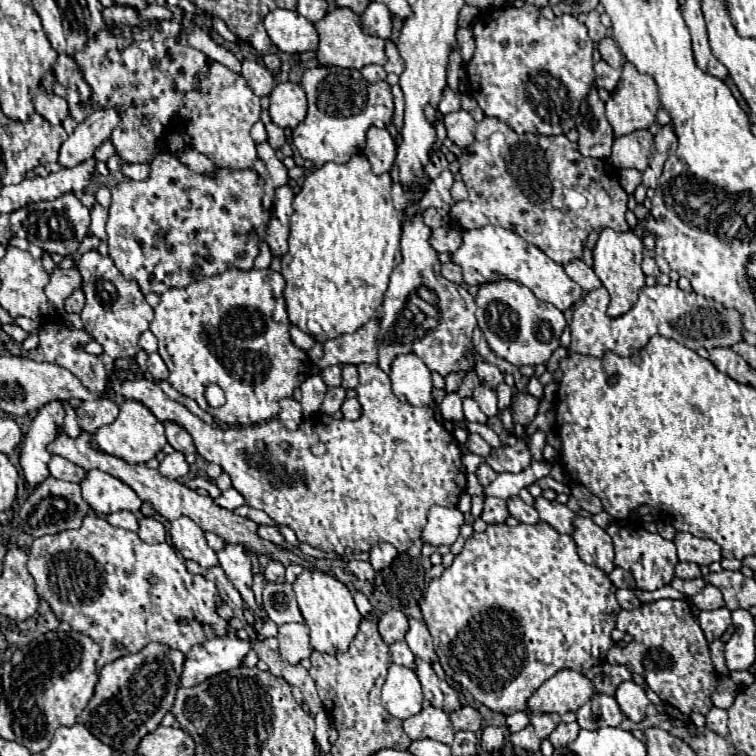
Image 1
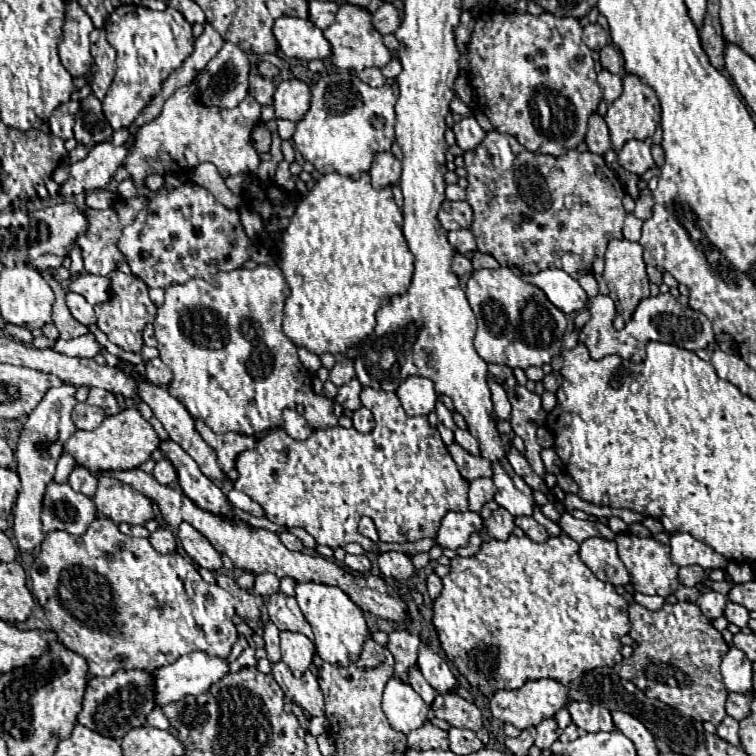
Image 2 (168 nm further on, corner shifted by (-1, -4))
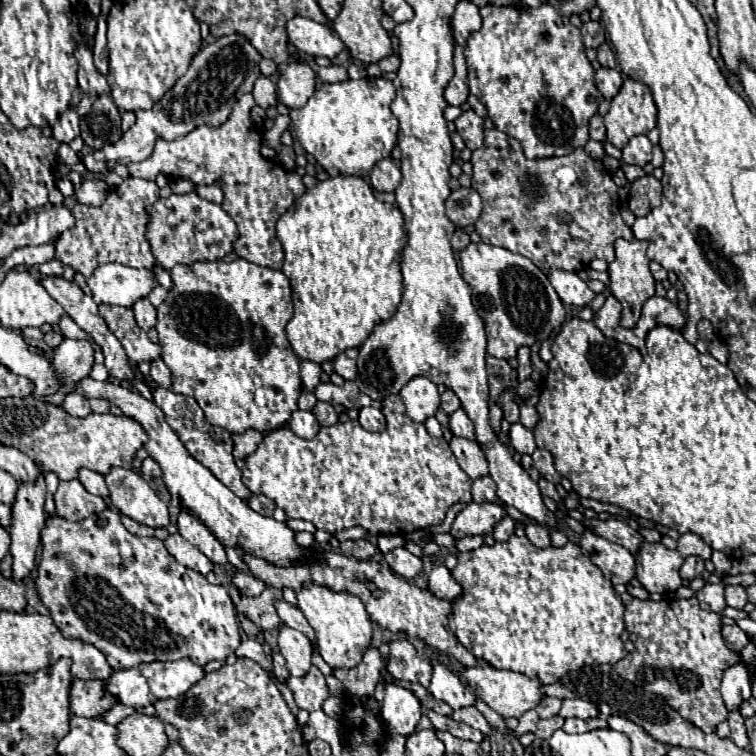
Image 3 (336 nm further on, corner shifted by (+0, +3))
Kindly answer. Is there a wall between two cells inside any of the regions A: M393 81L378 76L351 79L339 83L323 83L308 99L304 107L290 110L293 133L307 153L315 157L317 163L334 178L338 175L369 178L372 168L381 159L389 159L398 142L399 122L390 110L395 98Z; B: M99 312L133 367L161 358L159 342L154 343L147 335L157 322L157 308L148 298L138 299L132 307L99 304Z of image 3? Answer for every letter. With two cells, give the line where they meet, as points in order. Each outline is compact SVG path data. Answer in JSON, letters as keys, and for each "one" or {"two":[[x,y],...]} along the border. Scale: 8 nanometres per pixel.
{"A":"one","B":{"two":[[131,307],[133,318],[146,332]]}}

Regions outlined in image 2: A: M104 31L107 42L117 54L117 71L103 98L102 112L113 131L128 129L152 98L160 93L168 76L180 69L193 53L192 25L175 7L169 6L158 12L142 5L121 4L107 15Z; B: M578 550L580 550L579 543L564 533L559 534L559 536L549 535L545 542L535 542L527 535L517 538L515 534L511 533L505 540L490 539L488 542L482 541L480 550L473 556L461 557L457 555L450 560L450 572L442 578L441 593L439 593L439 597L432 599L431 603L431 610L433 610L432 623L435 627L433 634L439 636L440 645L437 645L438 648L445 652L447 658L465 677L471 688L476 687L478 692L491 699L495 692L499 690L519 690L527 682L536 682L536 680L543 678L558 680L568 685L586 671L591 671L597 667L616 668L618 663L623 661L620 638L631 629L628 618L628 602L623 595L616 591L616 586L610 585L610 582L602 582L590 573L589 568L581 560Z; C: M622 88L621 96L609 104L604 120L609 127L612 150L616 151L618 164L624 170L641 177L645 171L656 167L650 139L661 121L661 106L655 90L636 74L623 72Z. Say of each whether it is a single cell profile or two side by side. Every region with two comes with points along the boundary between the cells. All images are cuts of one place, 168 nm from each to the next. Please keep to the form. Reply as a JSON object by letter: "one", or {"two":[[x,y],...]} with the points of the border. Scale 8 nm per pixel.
{"A":"one","B":"one","C":{"two":[[649,141],[647,139],[629,139],[616,151]]}}

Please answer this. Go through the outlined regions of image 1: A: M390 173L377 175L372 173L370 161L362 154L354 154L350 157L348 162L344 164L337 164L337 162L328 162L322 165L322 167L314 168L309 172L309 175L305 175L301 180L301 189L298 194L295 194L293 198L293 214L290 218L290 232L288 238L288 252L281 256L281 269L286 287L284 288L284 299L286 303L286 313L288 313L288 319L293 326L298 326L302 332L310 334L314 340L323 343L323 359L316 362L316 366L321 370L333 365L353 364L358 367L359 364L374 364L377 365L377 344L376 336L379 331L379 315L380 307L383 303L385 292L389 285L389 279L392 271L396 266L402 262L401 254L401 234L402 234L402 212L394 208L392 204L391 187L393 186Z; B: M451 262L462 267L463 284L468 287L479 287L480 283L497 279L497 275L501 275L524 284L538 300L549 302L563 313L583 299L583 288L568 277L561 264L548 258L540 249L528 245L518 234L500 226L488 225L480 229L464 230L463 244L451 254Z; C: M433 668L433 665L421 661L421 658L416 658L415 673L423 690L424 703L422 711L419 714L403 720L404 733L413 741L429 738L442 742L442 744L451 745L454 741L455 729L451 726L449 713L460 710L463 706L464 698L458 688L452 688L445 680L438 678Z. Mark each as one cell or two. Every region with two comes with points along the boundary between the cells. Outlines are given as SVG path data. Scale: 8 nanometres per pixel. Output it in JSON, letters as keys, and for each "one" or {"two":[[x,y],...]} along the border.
{"A":{"two":[[377,318],[368,320],[354,331],[342,333],[327,339],[323,343]]},"B":"one","C":{"two":[[424,702],[426,700],[436,708],[448,713]]}}

